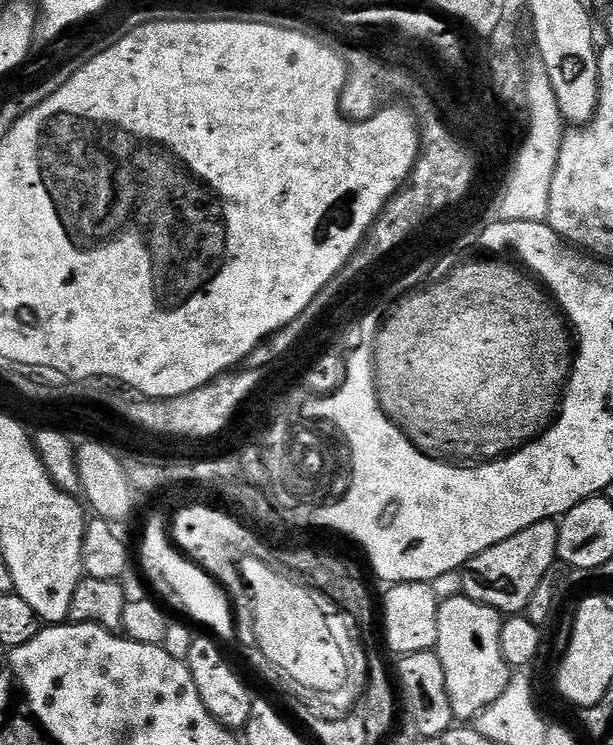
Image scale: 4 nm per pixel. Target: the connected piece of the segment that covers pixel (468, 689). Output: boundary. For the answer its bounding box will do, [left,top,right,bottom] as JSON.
[434,594,510,721]

